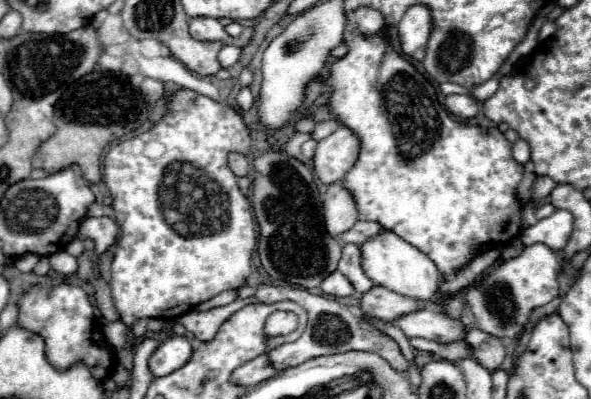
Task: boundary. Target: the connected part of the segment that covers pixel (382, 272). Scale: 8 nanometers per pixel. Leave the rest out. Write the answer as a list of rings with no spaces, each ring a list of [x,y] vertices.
[[[383,229],[381,233],[377,233],[377,237],[369,237],[369,241],[361,245],[361,267],[375,285],[387,287],[395,293],[413,299],[421,299],[425,303],[431,303],[433,307],[445,305],[443,301],[439,301],[439,291],[437,291],[443,275],[437,271],[435,263],[425,253],[415,249],[413,245],[409,245],[389,229]]]

